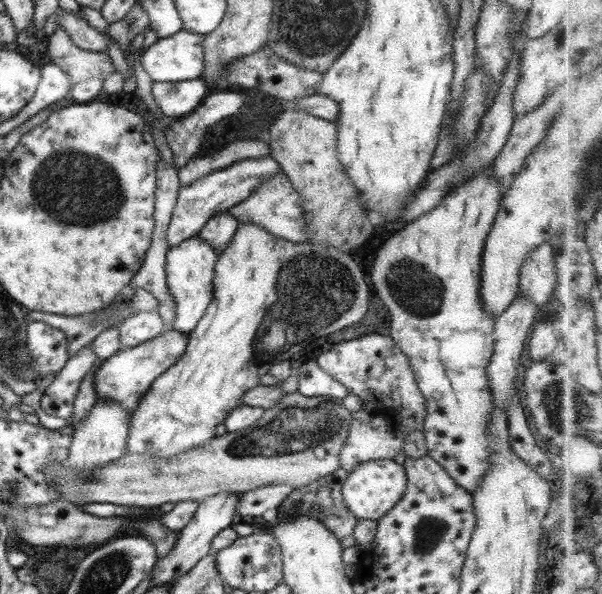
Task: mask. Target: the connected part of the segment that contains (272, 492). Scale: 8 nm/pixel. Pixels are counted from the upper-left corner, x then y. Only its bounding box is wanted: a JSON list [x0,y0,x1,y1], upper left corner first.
[236,484,292,517]

